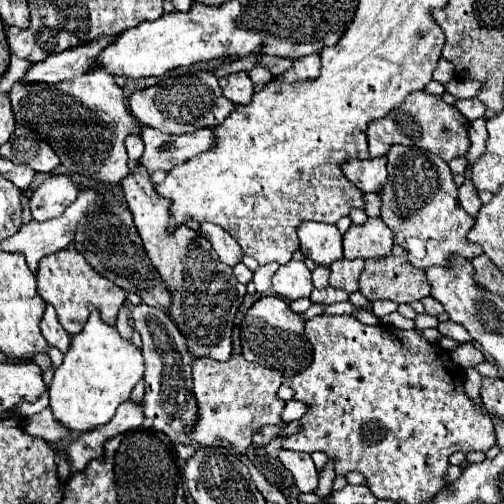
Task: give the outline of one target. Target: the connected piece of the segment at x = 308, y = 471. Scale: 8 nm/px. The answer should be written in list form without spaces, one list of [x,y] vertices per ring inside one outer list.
[[[281,448],[279,460],[293,474],[295,484],[301,492],[315,492],[317,490],[317,470],[315,470],[315,464],[311,460],[311,454]]]

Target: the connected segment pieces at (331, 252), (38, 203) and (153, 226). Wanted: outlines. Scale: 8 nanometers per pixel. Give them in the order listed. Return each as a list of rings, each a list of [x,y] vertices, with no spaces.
[[[301,222],[301,226],[297,228],[297,236],[301,242],[301,252],[315,264],[329,266],[333,260],[343,258],[341,232],[335,224]]]
[[[51,174],[47,176],[31,194],[29,208],[31,216],[39,222],[49,220],[53,216],[63,214],[63,210],[75,202],[77,198],[77,184],[67,174]]]
[[[137,164],[135,170],[121,180],[121,188],[125,192],[125,200],[133,214],[143,246],[173,294],[169,316],[187,338],[193,358],[211,354],[211,358],[221,358],[221,362],[227,360],[231,356],[233,318],[239,304],[243,302],[243,296],[247,294],[245,284],[233,278],[231,266],[219,260],[209,240],[199,232],[191,230],[189,226],[177,226],[175,232],[169,232],[171,202],[155,192],[155,184],[151,182],[151,174],[145,166]]]

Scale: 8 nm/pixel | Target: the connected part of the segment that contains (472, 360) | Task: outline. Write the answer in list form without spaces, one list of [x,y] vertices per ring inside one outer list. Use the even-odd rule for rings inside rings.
[[[459,344],[455,350],[451,350],[451,358],[461,368],[469,368],[469,366],[477,366],[483,360],[483,354],[473,344]]]

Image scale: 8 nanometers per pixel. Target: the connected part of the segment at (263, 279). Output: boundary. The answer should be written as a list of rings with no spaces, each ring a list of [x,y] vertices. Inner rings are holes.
[[[265,264],[265,266],[259,266],[255,270],[253,282],[255,282],[255,288],[257,288],[259,294],[263,294],[263,292],[267,292],[271,288],[271,278],[277,272],[277,268],[279,268],[279,264]]]

